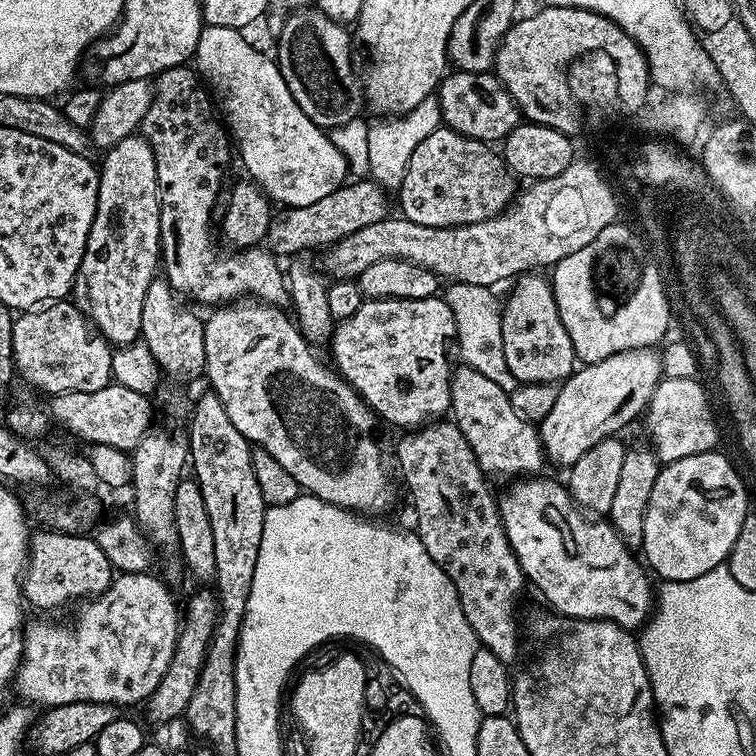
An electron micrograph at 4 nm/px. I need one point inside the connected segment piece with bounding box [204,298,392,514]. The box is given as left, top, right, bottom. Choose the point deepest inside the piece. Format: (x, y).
(308, 419)

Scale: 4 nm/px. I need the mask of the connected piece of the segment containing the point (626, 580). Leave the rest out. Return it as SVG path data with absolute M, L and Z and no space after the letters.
M520 478L508 488L508 493L503 497L502 495L498 500L498 507L500 510L500 517L504 523L506 530L506 538L510 542L510 546L514 550L514 554L518 558L518 566L524 572L525 581L529 585L532 584L541 592L542 595L548 599L548 604L553 613L561 616L570 616L574 620L609 620L618 626L627 628L629 630L643 629L647 619L654 611L654 584L648 581L649 573L646 571L645 565L639 559L635 560L633 549L629 548L626 542L622 542L622 538L614 530L614 526L609 524L607 519L593 518L591 515L585 514L578 507L575 500L572 498L572 493L568 491L563 483L560 484L556 480L536 480L540 478Z

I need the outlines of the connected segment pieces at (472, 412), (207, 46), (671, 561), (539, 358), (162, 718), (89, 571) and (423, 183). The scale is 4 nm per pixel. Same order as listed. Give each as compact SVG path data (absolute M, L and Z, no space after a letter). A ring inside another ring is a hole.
M460 366L452 373L450 398L451 419L462 430L466 442L474 450L480 469L489 477L520 478L525 474L539 473L536 471L546 464L537 425L514 414L514 406L510 406L510 398L502 386L490 382L490 378L478 374L478 370Z
M205 25L200 29L194 53L195 67L207 84L227 131L229 128L232 132L238 154L247 170L245 173L277 205L280 203L280 206L289 208L310 206L310 202L319 202L345 183L348 164L339 146L328 137L331 135L302 114L302 106L294 102L294 94L290 94L290 86L286 86L286 78L282 78L282 70L275 61L271 57L266 58L243 36L237 28Z
M720 450L683 456L673 464L663 465L658 474L658 482L654 482L654 490L646 506L643 559L653 573L656 571L660 575L661 581L698 578L698 574L706 574L706 570L719 568L727 561L730 550L738 538L738 530L742 530L742 522L749 515L748 492L744 489L735 466L720 453Z
M531 272L521 273L513 286L501 309L502 350L506 350L506 366L510 366L510 374L514 374L519 383L559 385L572 375L578 361L574 342L570 342L570 334L566 334L566 326L562 325L558 314L551 283L545 275Z
M215 591L196 592L188 600L188 605L183 605L182 619L180 621L180 632L176 635L176 649L170 658L170 666L166 666L166 674L162 674L162 682L154 690L154 694L150 694L146 701L146 709L148 708L148 720L152 724L168 724L171 720L176 720L185 715L190 706L190 698L194 698L194 690L198 686L198 674L202 674L202 666L206 662L206 654L208 647L212 641L214 634L214 626L220 617L220 601Z
M64 530L53 531L31 533L22 577L23 599L27 603L29 600L40 614L52 614L55 608L71 600L84 602L93 596L100 596L114 579L110 558L106 558L95 538L88 534L69 534Z
M447 126L423 138L410 156L398 191L403 219L451 228L486 221L504 211L516 192L514 178L503 157L489 148L485 141L470 139Z

